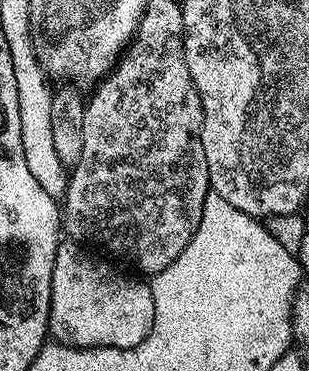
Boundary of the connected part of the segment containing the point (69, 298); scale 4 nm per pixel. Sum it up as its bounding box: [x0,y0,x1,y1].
[48,239,154,349]

